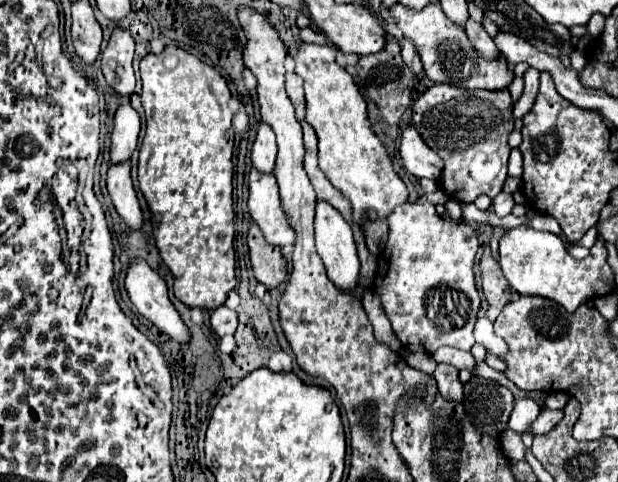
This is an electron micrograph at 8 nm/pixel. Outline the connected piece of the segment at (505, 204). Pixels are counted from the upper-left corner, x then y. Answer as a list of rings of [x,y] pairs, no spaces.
[[[499,192],[499,194],[497,194],[497,198],[495,198],[495,214],[497,214],[497,216],[503,218],[503,216],[511,214],[513,206],[515,206],[513,194],[505,194],[505,192]]]

